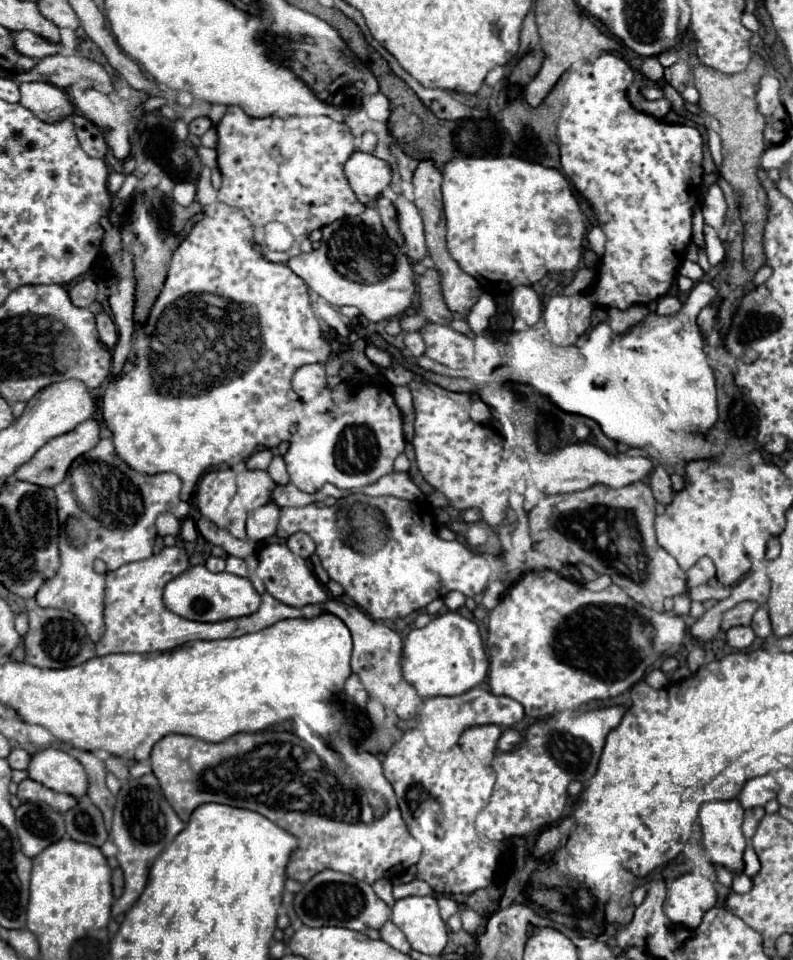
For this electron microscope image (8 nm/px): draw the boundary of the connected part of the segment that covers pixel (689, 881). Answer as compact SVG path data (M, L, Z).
M684 874L670 884L664 912L674 924L696 928L716 900L716 888L708 878L700 874Z

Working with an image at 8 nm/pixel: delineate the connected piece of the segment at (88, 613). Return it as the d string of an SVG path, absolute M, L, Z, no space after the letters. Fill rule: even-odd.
M104 438L92 448L90 452L82 454L78 460L74 460L72 470L66 474L66 478L54 488L56 502L58 502L58 522L62 526L62 534L58 536L58 548L60 548L60 570L54 578L48 578L44 586L36 594L36 602L42 608L58 608L68 610L80 618L80 622L86 628L86 634L92 642L98 642L104 634L104 622L102 622L102 610L104 610L104 574L94 572L94 560L102 558L108 566L108 570L116 570L128 562L138 562L153 555L154 542L156 540L156 528L154 520L162 512L172 512L182 521L188 517L190 504L180 500L180 488L182 480L176 474L138 474L130 470L114 452L112 440Z

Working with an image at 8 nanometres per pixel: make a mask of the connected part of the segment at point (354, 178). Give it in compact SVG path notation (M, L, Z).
M356 150L344 164L344 174L362 204L372 202L390 184L390 166L380 158Z

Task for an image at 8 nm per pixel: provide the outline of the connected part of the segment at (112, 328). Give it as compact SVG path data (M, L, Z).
M98 312L96 314L96 326L98 326L98 334L100 334L100 340L104 342L104 346L114 348L114 344L118 340L118 332L116 332L116 324L112 322L110 314Z

